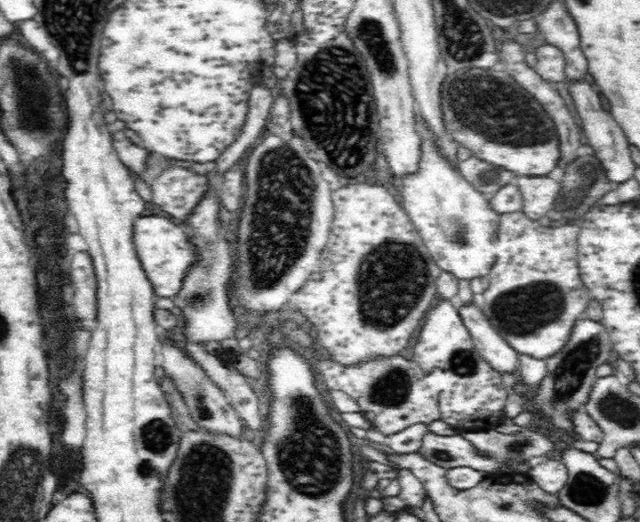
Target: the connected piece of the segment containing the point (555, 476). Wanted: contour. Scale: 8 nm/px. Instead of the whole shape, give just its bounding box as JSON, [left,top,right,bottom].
[521,459,568,496]

